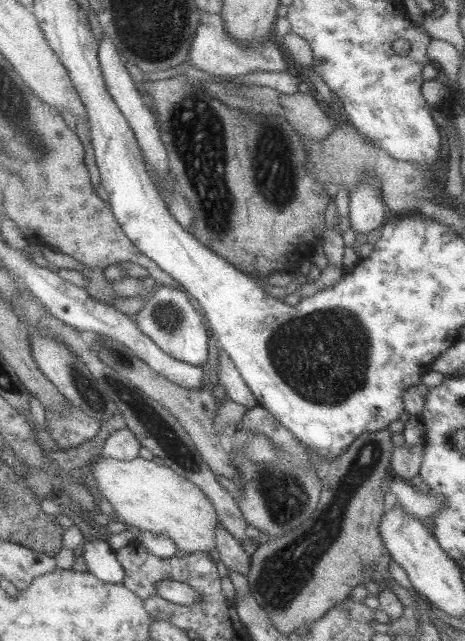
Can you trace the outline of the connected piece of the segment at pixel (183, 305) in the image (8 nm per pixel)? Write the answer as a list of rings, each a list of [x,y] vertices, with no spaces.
[[[161,285],[150,295],[151,298],[135,315],[138,329],[166,355],[193,366],[201,366],[207,360],[207,325],[201,314],[197,314],[189,304],[186,292],[182,288]]]

